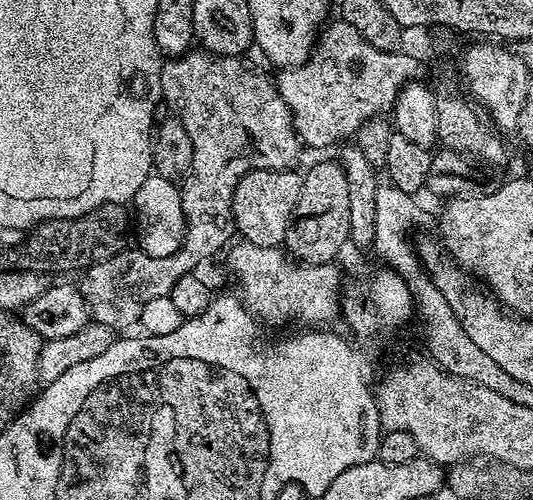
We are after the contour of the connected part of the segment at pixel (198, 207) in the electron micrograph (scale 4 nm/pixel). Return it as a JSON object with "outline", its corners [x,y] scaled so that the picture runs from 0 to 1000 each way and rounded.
{"outline":[[[362,96],[353,102],[351,108],[340,108],[336,112],[323,112],[313,118],[302,130],[300,136],[300,194],[306,210],[317,212],[321,226],[328,234],[338,238],[341,256],[353,260],[353,270],[360,282],[360,294],[364,296],[364,320],[360,322],[360,334],[353,340],[353,346],[345,350],[341,358],[341,370],[338,372],[338,390],[341,392],[341,420],[345,424],[345,486],[334,496],[334,504],[326,504],[319,512],[281,512],[274,502],[261,496],[235,496],[227,508],[216,508],[206,512],[206,520],[191,520],[184,528],[165,534],[161,546],[156,550],[154,560],[148,558],[146,570],[154,592],[165,604],[167,630],[178,642],[191,646],[193,652],[203,652],[212,664],[233,664],[238,652],[253,654],[263,642],[266,632],[266,616],[274,616],[274,606],[281,600],[296,600],[298,596],[313,596],[317,584],[326,576],[326,568],[340,552],[362,546],[370,536],[381,528],[388,516],[398,516],[420,490],[426,494],[439,476],[439,446],[435,440],[435,386],[439,376],[447,368],[447,360],[454,348],[465,348],[471,340],[537,340],[553,334],[557,328],[555,314],[561,312],[563,300],[567,302],[567,286],[563,274],[555,268],[555,250],[548,246],[548,220],[537,208],[537,200],[529,200],[529,192],[522,184],[516,162],[508,154],[501,156],[492,142],[480,132],[471,132],[463,124],[463,114],[458,112],[422,112],[418,108],[392,108],[388,100],[381,96]]]}

